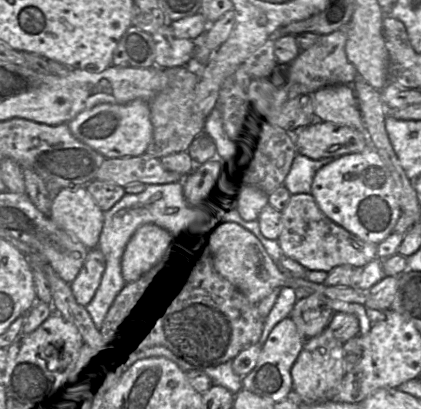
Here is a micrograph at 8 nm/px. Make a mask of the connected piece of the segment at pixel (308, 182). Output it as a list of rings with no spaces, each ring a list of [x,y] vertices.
[[[298,153],[283,185],[288,189],[291,195],[301,193],[310,194],[316,172],[335,159],[336,158],[323,158],[313,160]]]

